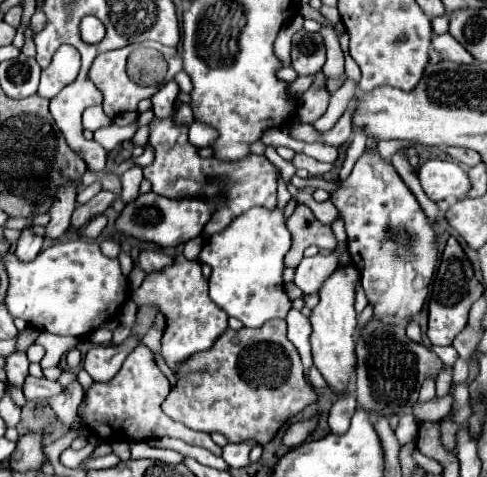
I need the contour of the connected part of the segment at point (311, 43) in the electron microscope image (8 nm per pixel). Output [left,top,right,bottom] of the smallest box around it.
[291,30,325,74]

